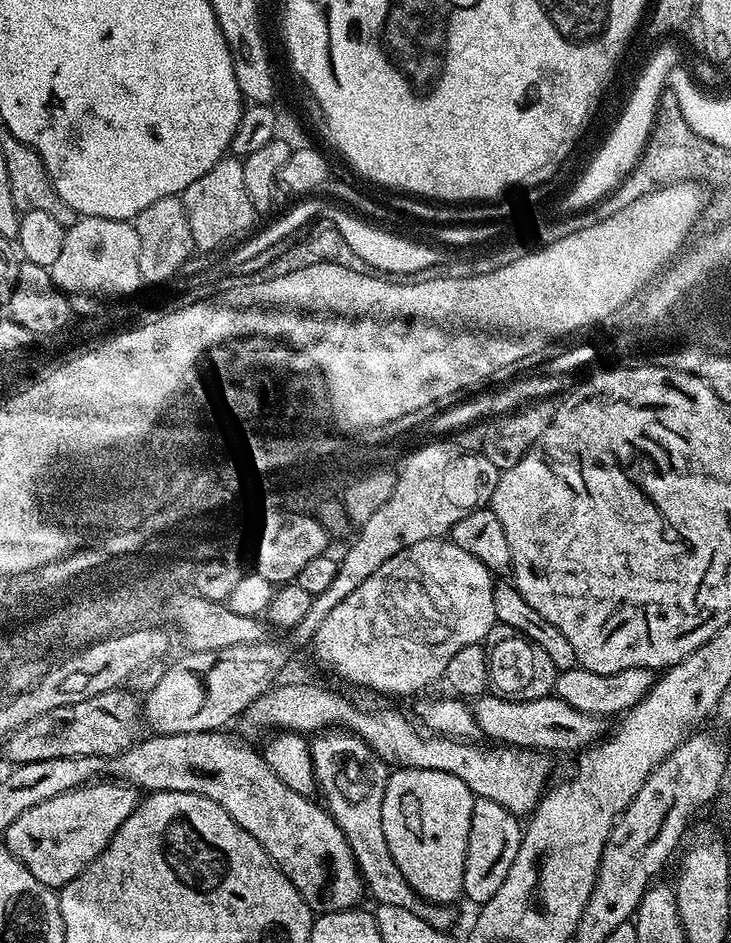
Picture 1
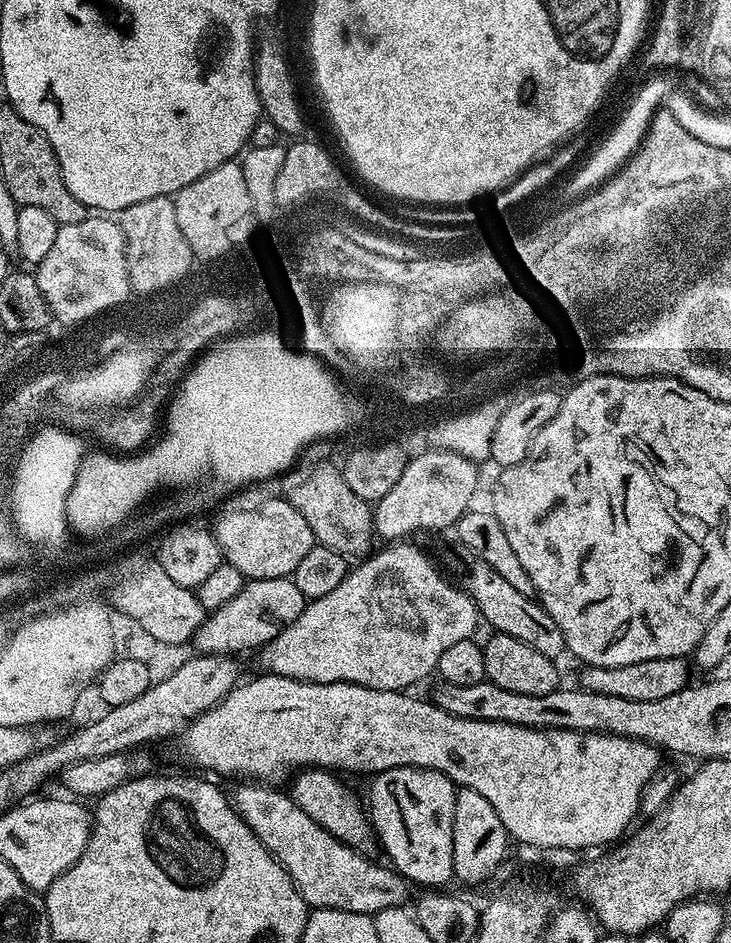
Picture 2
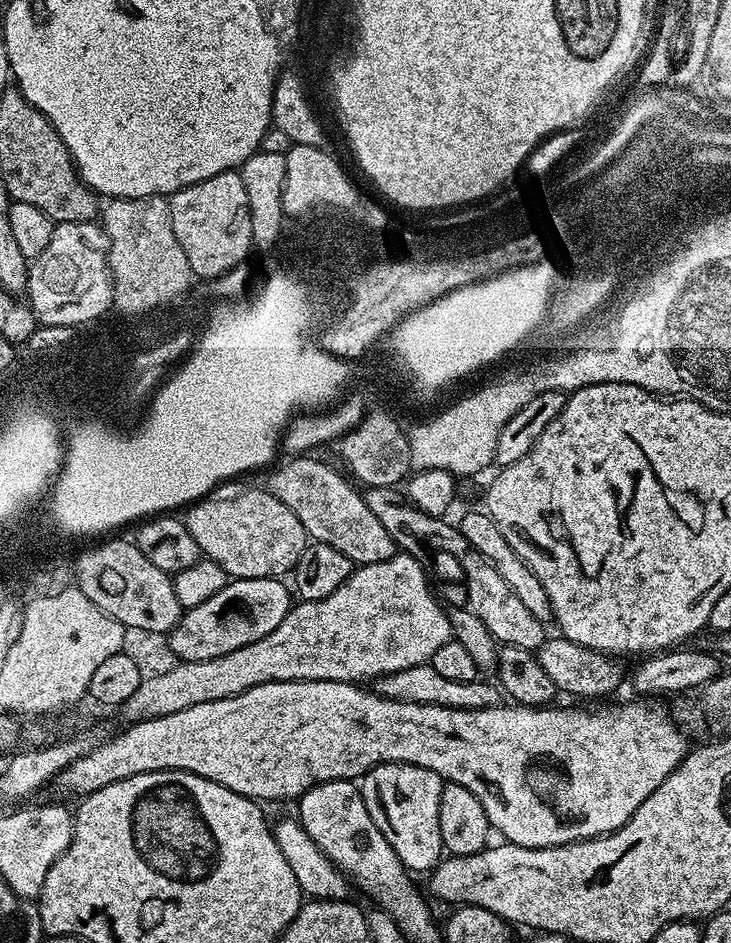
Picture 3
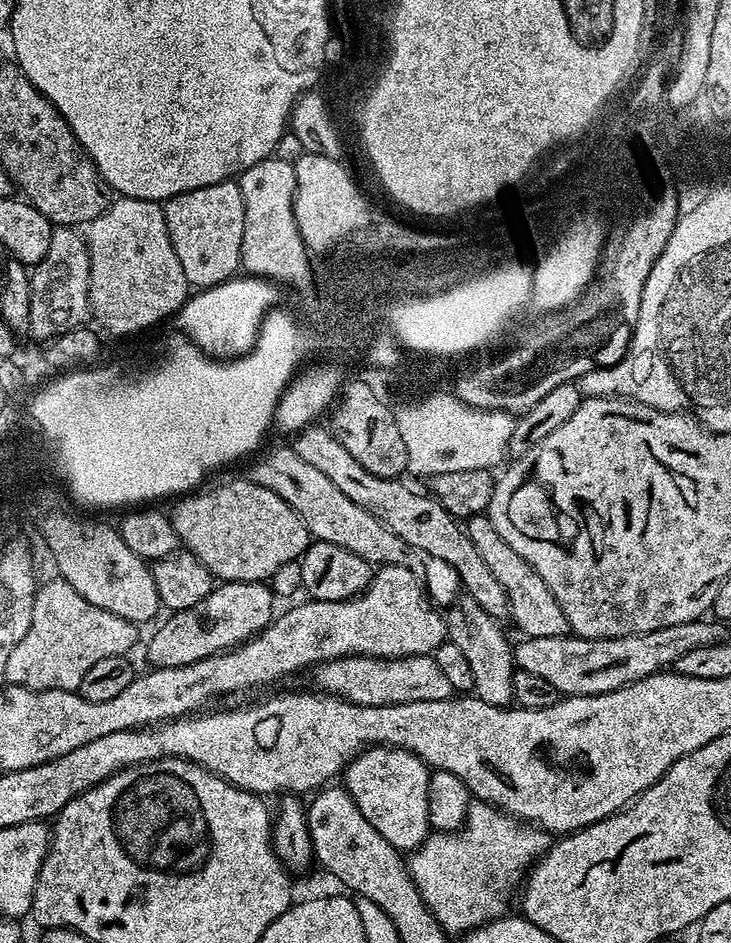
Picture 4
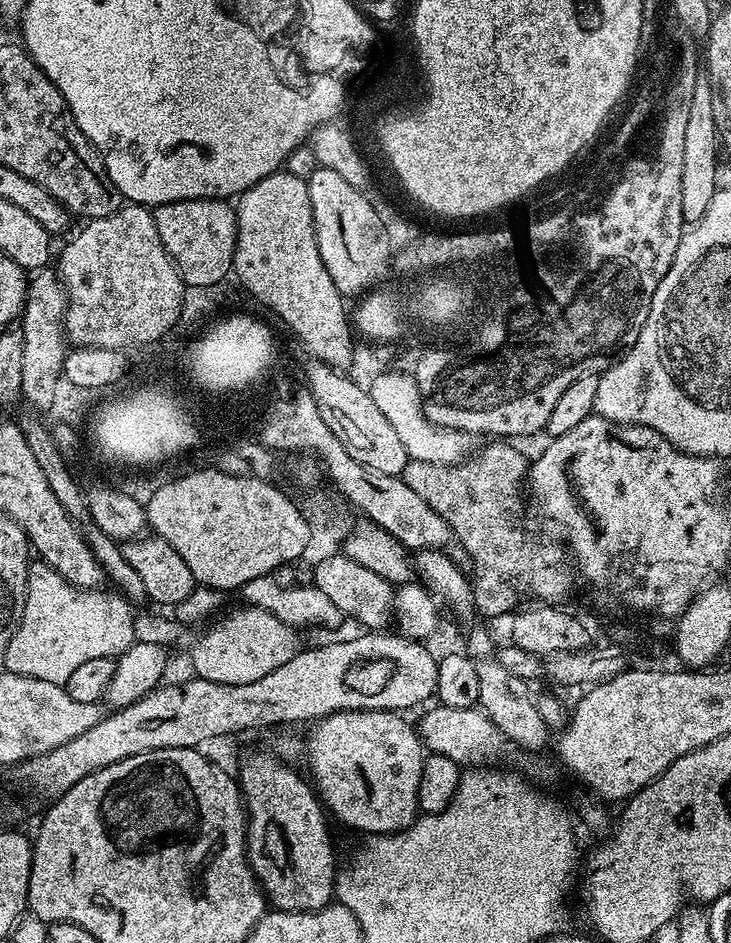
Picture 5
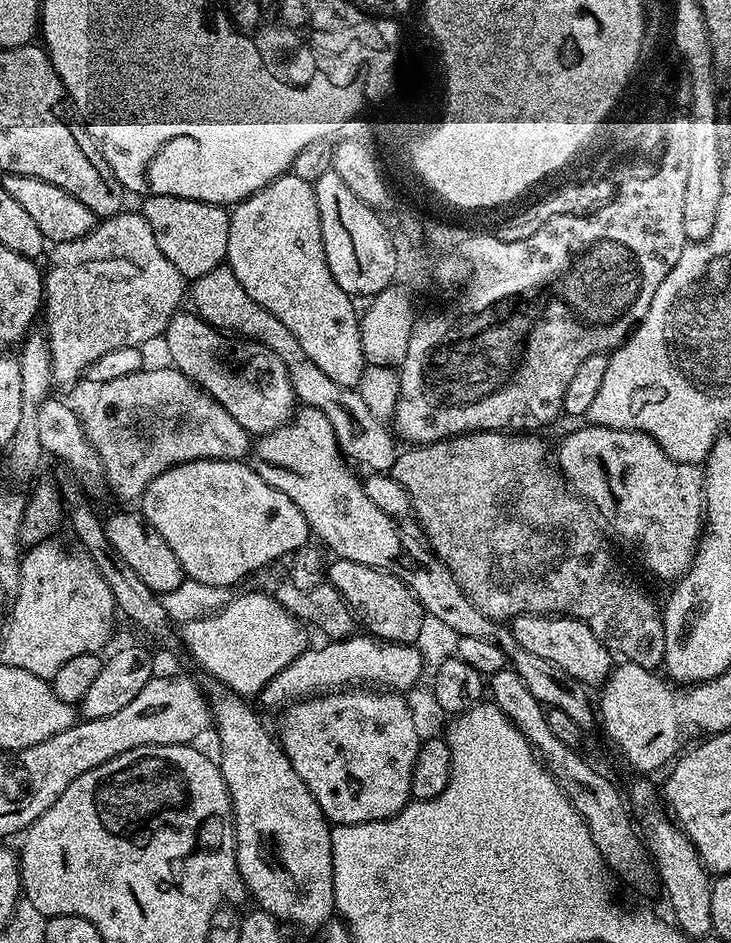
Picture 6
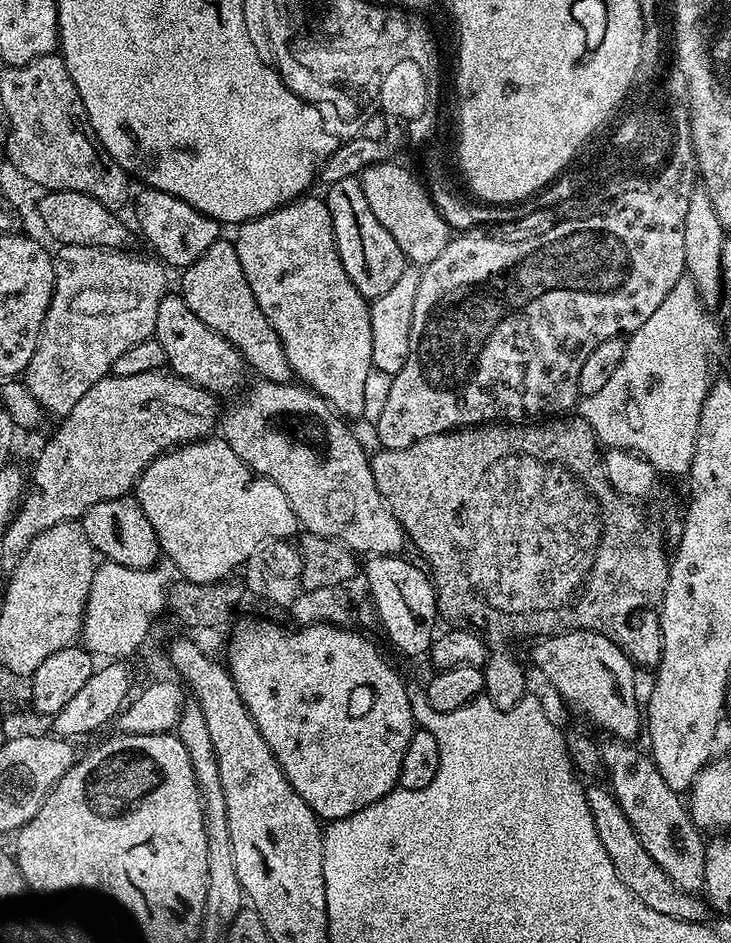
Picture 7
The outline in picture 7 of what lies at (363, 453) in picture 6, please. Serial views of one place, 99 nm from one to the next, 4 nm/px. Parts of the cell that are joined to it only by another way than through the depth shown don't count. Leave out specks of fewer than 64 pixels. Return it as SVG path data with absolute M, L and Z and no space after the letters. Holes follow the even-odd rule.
M231 239L216 240L198 262L183 269L181 276L184 277L180 280L178 292L184 297L186 306L190 306L210 330L222 334L226 342L233 344L244 357L245 365L257 372L257 377L279 384L293 383L292 368L280 335L274 326L270 326L266 314L262 314L254 290L250 290L250 282L246 282L246 274L242 274L242 262L238 262L238 250Z

